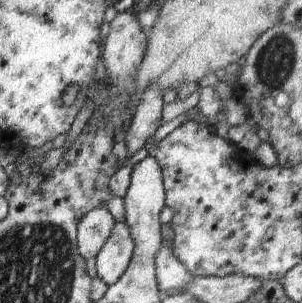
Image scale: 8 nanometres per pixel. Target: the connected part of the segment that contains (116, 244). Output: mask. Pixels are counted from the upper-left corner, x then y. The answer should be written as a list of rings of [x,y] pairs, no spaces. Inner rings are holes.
[[[115,222],[109,239],[96,255],[96,270],[101,281],[113,285],[127,271],[133,255],[133,238],[127,222]]]

